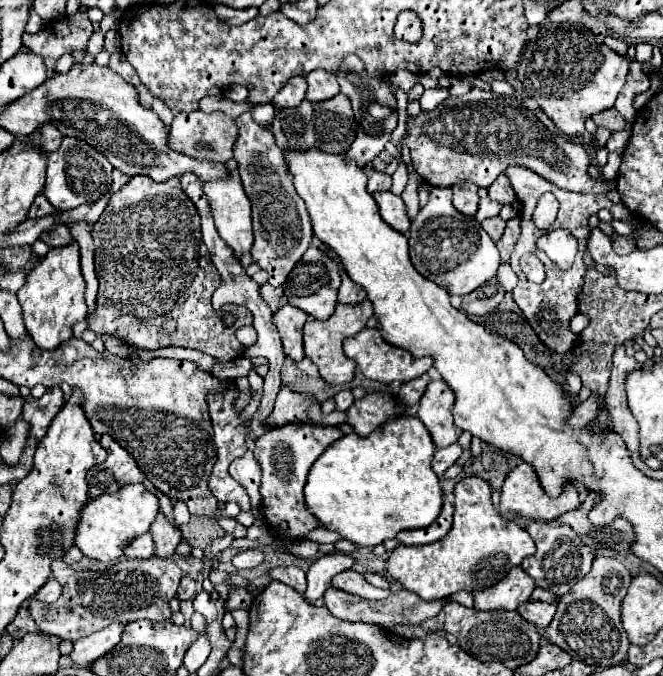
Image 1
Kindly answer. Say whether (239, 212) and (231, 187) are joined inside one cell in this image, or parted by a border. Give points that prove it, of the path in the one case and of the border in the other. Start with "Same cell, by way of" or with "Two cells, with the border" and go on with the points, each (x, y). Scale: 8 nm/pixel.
Same cell, by way of (233, 200)

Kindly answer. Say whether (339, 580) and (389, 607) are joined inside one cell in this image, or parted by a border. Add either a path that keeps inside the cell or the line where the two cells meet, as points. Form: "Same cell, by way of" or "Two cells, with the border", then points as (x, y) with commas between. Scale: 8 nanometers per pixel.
Two cells, with the border (331, 585), (338, 590), (344, 590), (344, 592), (357, 594), (362, 596), (362, 598), (372, 600), (387, 598), (391, 593)

